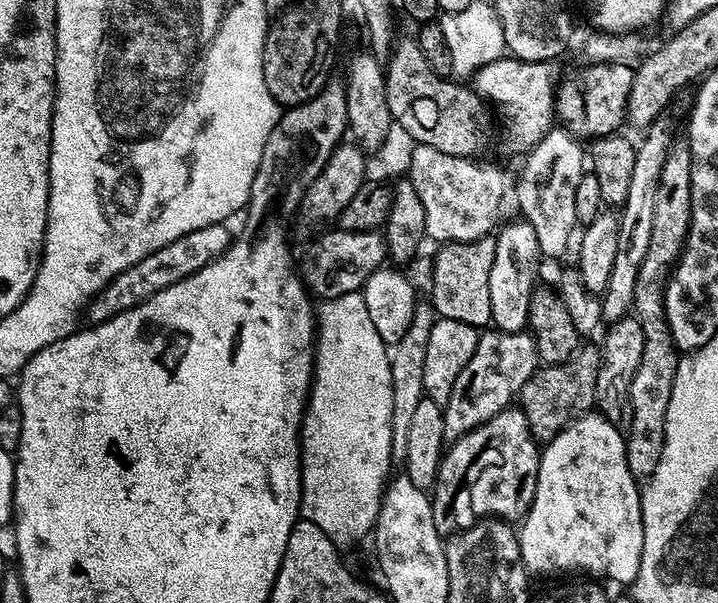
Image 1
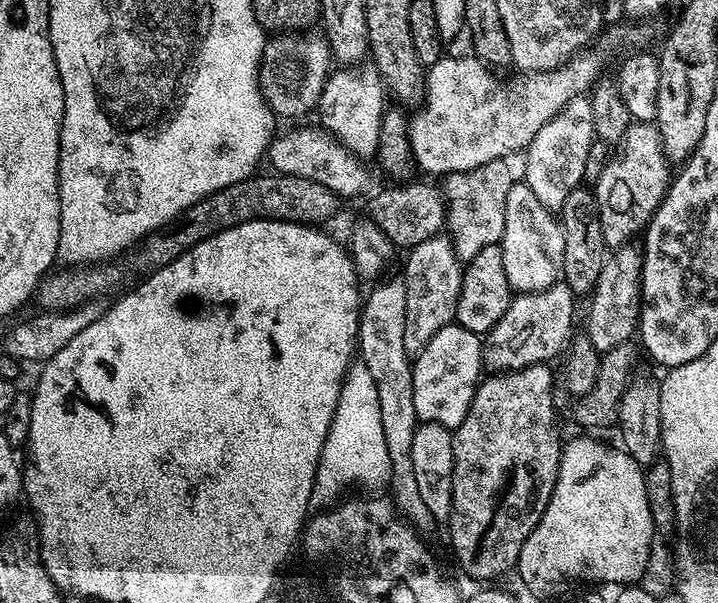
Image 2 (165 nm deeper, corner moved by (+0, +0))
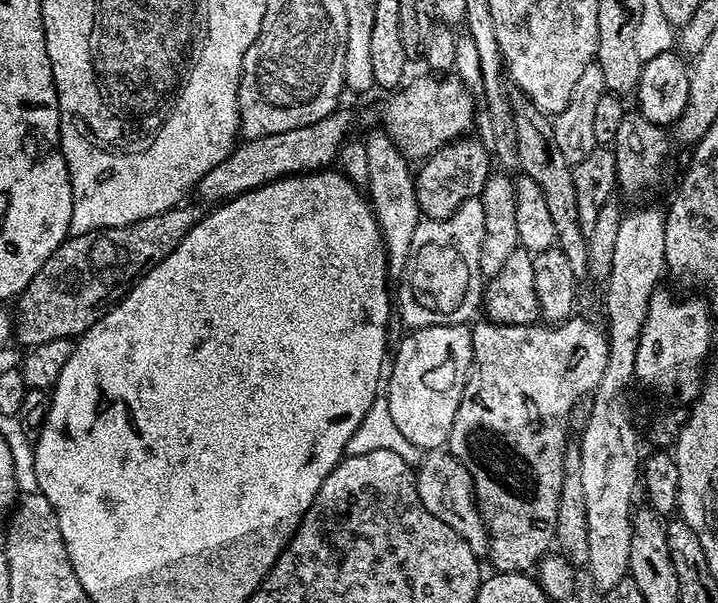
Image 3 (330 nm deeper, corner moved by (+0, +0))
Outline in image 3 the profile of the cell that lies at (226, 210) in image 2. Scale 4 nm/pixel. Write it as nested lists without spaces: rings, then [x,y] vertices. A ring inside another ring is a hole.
[[[189,202],[181,203],[175,208],[154,214],[150,218],[142,218],[130,226],[118,226],[117,228],[102,228],[99,232],[87,232],[81,236],[69,235],[46,258],[42,270],[34,274],[32,281],[26,286],[26,290],[20,293],[14,307],[14,340],[17,345],[25,349],[34,346],[42,346],[46,342],[55,340],[72,340],[84,335],[94,322],[98,322],[111,305],[119,304],[124,295],[136,285],[141,276],[145,276],[158,262],[162,262],[176,249],[190,234],[190,230],[199,220],[203,220],[205,209],[195,208]]]

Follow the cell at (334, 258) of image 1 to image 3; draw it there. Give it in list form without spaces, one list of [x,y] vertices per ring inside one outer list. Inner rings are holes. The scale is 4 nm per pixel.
[[[467,139],[451,140],[449,144],[443,144],[433,156],[427,157],[419,165],[420,172],[418,168],[414,176],[416,202],[427,219],[441,220],[454,214],[454,210],[458,210],[462,202],[477,199],[488,181],[490,152],[485,141],[483,144],[480,140]]]

